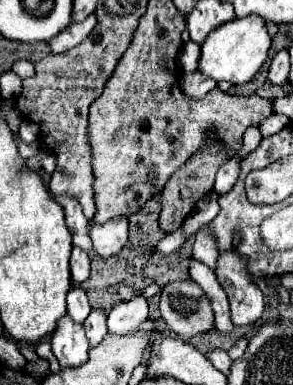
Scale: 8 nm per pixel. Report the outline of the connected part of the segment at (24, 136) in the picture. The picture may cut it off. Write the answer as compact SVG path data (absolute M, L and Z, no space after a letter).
M23 119L23 123L19 125L19 139L25 143L35 143L37 137L39 137L39 125L29 119Z

